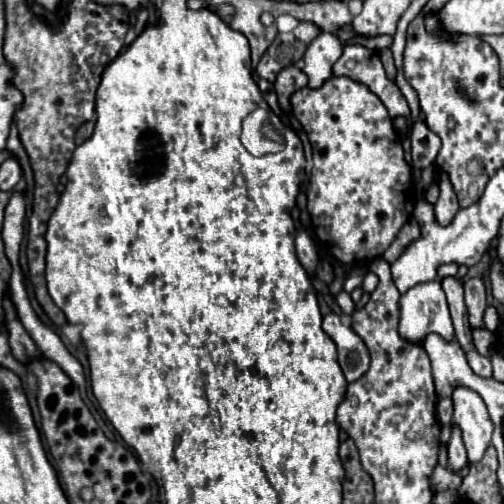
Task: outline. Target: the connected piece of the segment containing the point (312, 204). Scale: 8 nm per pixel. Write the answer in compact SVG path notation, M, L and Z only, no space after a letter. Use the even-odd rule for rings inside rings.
M330 77L322 87L302 87L290 95L290 107L312 145L312 173L306 189L308 213L318 241L344 265L356 265L382 257L396 239L402 225L412 217L416 193L412 191L412 171L404 161L392 119L384 103L362 83L350 77Z

